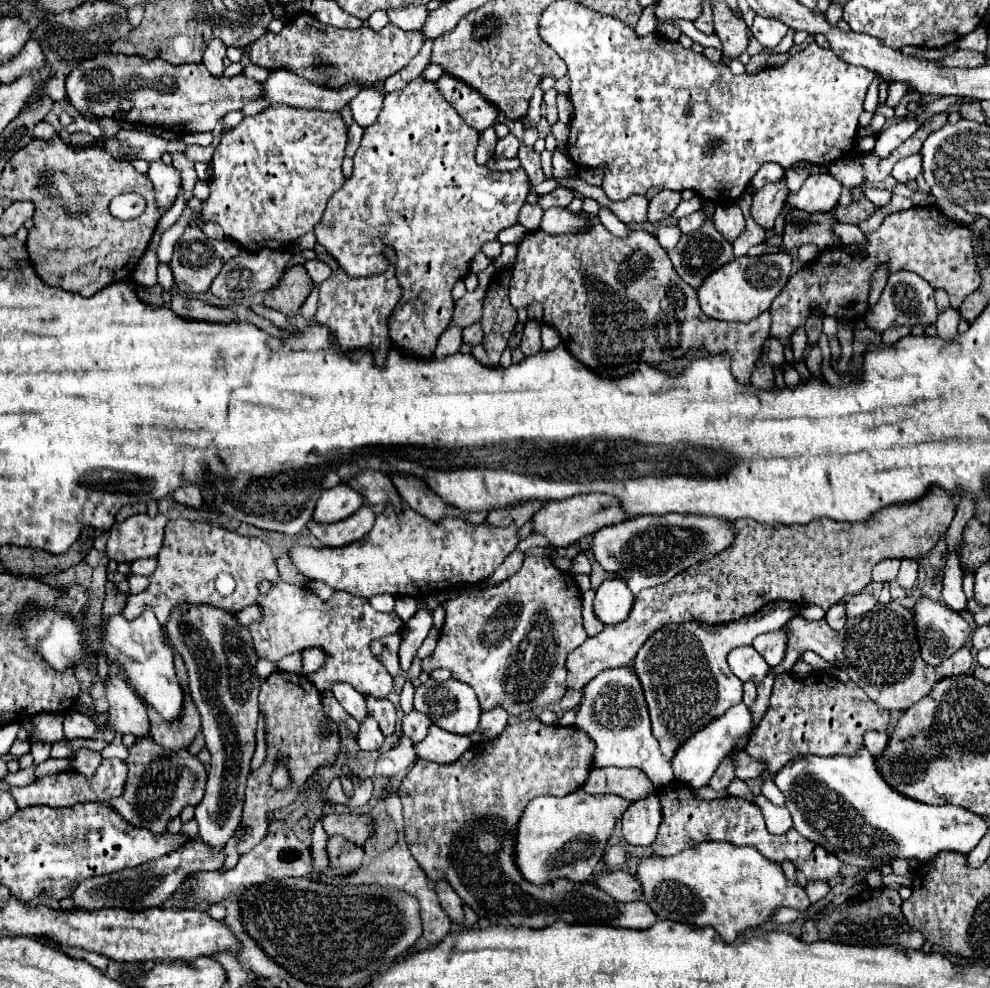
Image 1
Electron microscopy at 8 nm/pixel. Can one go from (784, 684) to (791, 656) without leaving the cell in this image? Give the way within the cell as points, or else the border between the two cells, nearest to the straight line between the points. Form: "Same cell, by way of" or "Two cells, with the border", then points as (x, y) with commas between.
Two cells, with the border (753, 727), (758, 726), (760, 720), (764, 717), (764, 714), (768, 709), (775, 677), (777, 675), (780, 675), (781, 673), (790, 671)

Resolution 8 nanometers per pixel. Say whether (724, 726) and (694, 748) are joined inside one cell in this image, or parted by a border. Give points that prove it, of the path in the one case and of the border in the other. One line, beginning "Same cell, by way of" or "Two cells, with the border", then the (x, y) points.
Same cell, by way of (708, 741)

